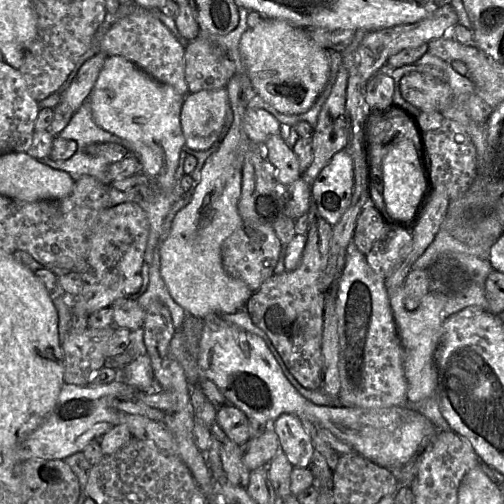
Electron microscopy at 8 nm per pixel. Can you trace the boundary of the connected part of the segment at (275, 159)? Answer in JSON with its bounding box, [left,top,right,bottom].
[262,135,302,187]

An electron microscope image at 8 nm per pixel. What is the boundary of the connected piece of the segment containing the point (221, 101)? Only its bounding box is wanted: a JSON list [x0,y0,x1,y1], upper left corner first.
[180,88,229,150]

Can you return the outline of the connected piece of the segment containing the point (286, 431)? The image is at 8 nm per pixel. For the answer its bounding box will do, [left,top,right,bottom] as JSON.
[273,413,314,468]

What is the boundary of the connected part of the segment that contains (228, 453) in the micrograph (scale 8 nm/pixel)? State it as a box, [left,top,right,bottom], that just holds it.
[209,422,250,488]

